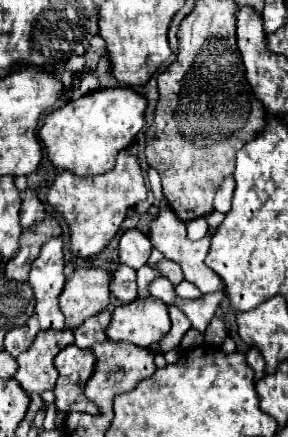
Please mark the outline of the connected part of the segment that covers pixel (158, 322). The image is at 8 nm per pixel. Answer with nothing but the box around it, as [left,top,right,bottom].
[106,297,170,347]

